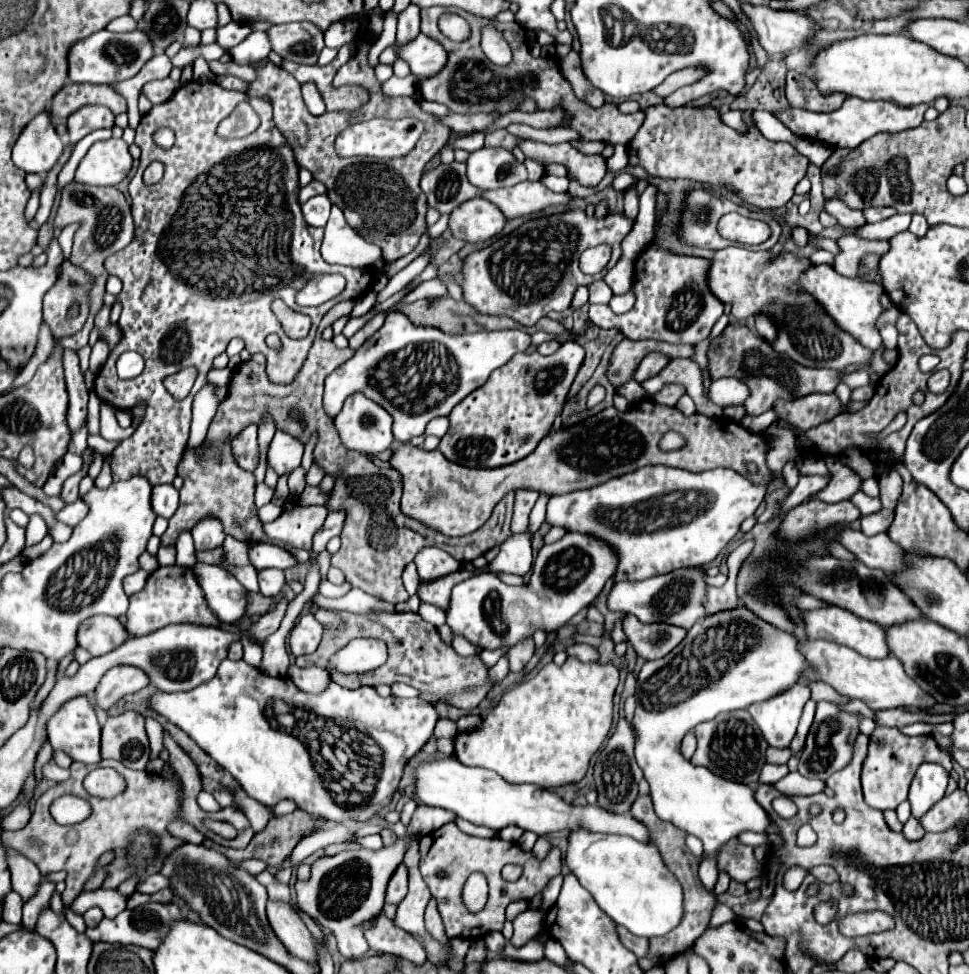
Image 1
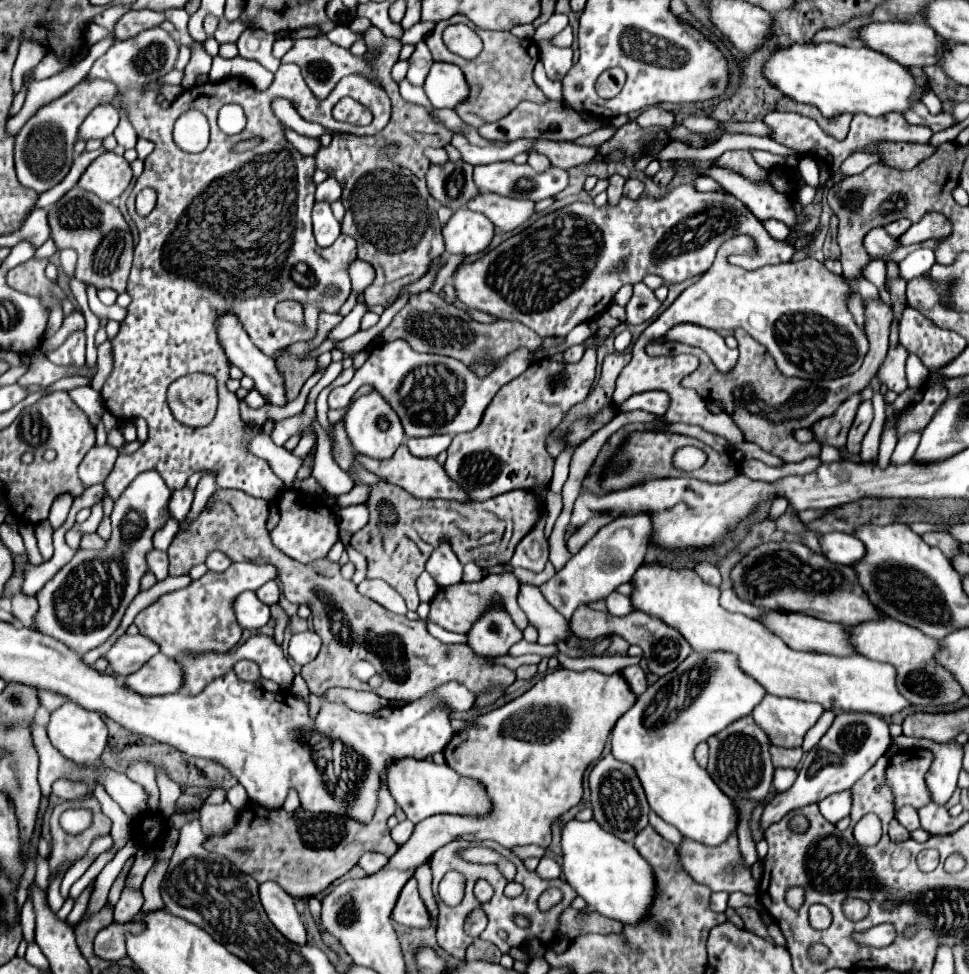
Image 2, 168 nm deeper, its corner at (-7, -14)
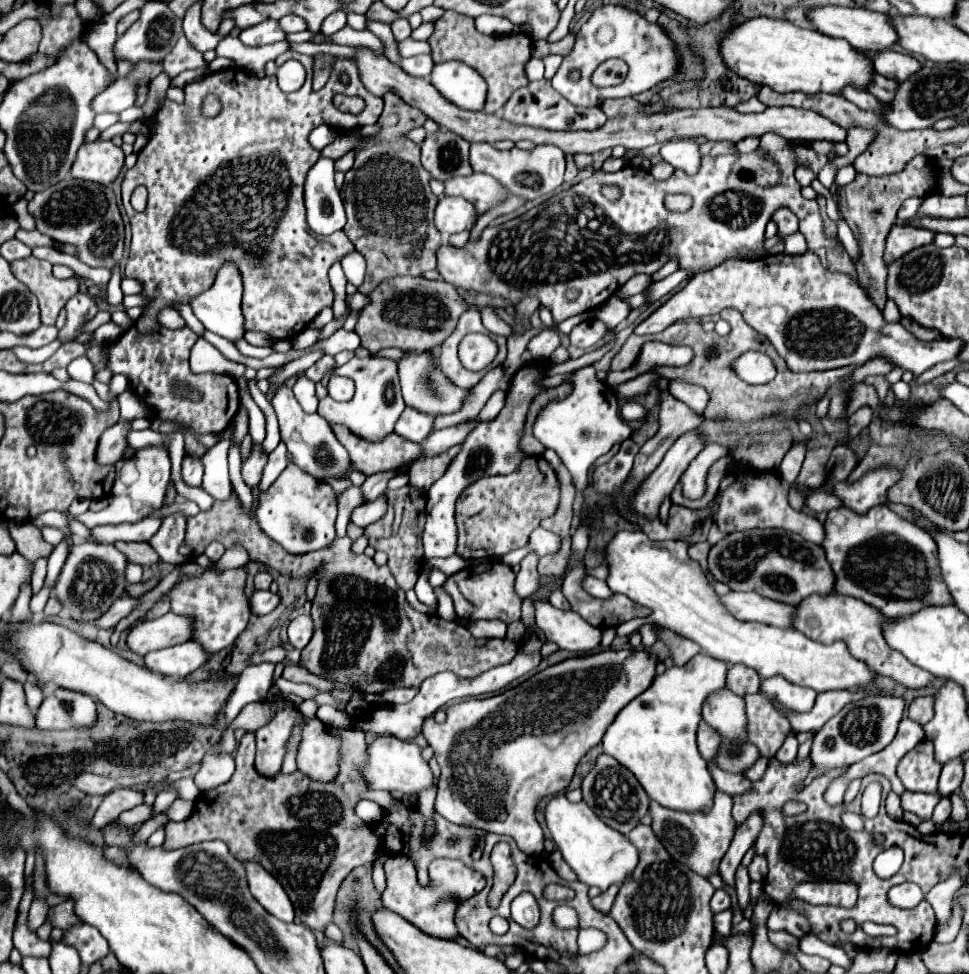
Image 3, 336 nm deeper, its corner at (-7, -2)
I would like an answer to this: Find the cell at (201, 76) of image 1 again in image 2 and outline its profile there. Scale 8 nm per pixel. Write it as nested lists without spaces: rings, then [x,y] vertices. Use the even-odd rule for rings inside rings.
[[[196,42],[196,48],[192,48],[192,58],[190,58],[190,62],[188,62],[188,66],[186,66],[186,76],[184,76],[184,80],[182,80],[182,88],[190,88],[190,86],[194,86],[194,80],[196,80],[196,74],[200,74],[200,72],[210,72],[210,64],[212,64],[212,56],[208,56],[206,52],[204,52],[204,48],[202,48],[202,44],[200,42]]]

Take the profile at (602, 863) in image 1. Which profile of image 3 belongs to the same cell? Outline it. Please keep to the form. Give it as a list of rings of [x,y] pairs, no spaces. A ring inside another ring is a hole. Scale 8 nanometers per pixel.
[[[558,794],[546,804],[544,816],[556,848],[562,852],[568,866],[578,874],[580,882],[606,890],[610,884],[622,884],[622,880],[626,880],[626,874],[636,868],[636,848],[628,842],[626,836],[608,828],[600,818],[596,818],[588,804],[570,802],[564,794]]]

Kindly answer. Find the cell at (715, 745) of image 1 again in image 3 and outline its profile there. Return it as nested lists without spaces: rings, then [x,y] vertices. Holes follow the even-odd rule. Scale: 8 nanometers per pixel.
[[[720,688],[720,690],[712,692],[712,696],[708,696],[708,700],[704,700],[704,704],[702,704],[702,718],[722,734],[722,748],[720,748],[718,756],[714,758],[714,762],[722,770],[744,774],[760,758],[754,744],[748,744],[748,738],[746,738],[746,716],[744,716],[742,696],[730,692],[728,688]]]

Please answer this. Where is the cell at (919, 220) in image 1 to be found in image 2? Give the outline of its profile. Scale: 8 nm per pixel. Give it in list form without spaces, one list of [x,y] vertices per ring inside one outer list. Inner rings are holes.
[[[918,248],[912,254],[908,254],[902,262],[900,262],[900,276],[910,282],[916,276],[922,276],[928,272],[928,268],[932,268],[932,264],[936,262],[934,252],[930,248]]]

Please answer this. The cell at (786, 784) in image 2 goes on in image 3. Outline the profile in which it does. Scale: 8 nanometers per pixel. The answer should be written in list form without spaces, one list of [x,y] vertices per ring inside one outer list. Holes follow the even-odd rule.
[[[788,734],[782,748],[776,752],[776,758],[780,758],[782,762],[792,762],[798,754],[798,740],[796,740],[796,734]]]

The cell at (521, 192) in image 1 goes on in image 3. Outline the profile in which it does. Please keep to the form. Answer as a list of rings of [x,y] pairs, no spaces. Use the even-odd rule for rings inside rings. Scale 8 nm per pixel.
[[[484,174],[448,178],[444,182],[444,194],[468,200],[478,214],[484,214],[486,210],[496,206],[498,200],[504,200],[504,188],[500,188],[500,184],[492,180],[492,176]]]

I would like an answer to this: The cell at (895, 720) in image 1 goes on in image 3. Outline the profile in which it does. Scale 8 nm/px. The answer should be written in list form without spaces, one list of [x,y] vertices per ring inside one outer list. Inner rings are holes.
[[[928,696],[928,698],[916,698],[908,706],[908,716],[924,726],[932,718],[932,696]]]

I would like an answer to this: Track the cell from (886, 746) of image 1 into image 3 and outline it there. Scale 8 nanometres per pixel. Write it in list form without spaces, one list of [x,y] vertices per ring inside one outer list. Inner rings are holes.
[[[924,740],[910,752],[910,756],[900,760],[898,778],[906,790],[936,792],[940,768],[940,762],[934,758],[934,744]]]

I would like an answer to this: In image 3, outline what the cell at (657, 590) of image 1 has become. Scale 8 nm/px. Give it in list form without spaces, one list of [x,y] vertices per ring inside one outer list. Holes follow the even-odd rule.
[[[584,576],[584,580],[582,580],[582,588],[590,594],[590,596],[594,596],[594,598],[608,598],[608,596],[612,596],[612,590],[606,586],[606,582],[604,580],[598,580],[598,578],[594,578],[594,576]]]

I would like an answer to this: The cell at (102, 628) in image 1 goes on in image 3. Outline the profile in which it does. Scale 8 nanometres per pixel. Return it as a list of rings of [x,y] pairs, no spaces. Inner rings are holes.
[[[168,612],[154,620],[138,622],[130,628],[128,646],[132,652],[146,656],[152,650],[188,642],[194,632],[192,622],[192,616],[182,616],[174,612]]]

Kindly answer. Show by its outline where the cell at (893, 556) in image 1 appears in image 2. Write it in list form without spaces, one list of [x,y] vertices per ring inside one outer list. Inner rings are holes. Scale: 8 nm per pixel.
[[[832,532],[820,538],[822,552],[828,560],[844,566],[854,566],[858,560],[864,558],[866,548],[860,538],[852,534],[842,534],[842,532]]]

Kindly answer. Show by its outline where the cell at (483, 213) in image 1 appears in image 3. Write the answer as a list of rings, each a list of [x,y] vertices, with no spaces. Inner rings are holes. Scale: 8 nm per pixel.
[[[442,196],[438,200],[434,224],[444,240],[448,240],[456,232],[470,230],[474,226],[474,222],[476,222],[476,210],[464,198]]]

